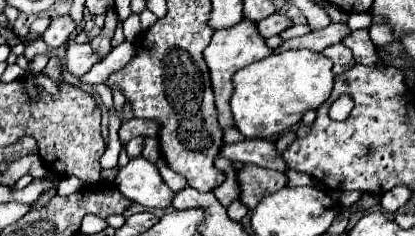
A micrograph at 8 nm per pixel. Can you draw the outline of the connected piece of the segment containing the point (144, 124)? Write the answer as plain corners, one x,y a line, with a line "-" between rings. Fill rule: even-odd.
130,119
128,123
124,123
118,131
120,141
126,145
132,137
138,135
148,135
148,137
156,137
160,133
160,123
152,121
152,119

